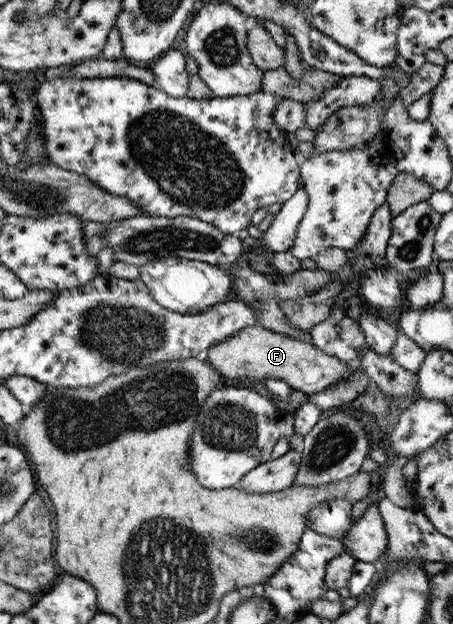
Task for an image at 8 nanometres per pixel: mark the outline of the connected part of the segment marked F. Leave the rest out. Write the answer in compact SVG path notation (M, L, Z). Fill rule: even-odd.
M247 325L241 331L209 345L202 358L209 361L223 378L256 377L257 379L281 379L293 390L304 394L321 393L339 381L345 381L351 372L351 364L316 348L312 343L272 332L262 325Z

